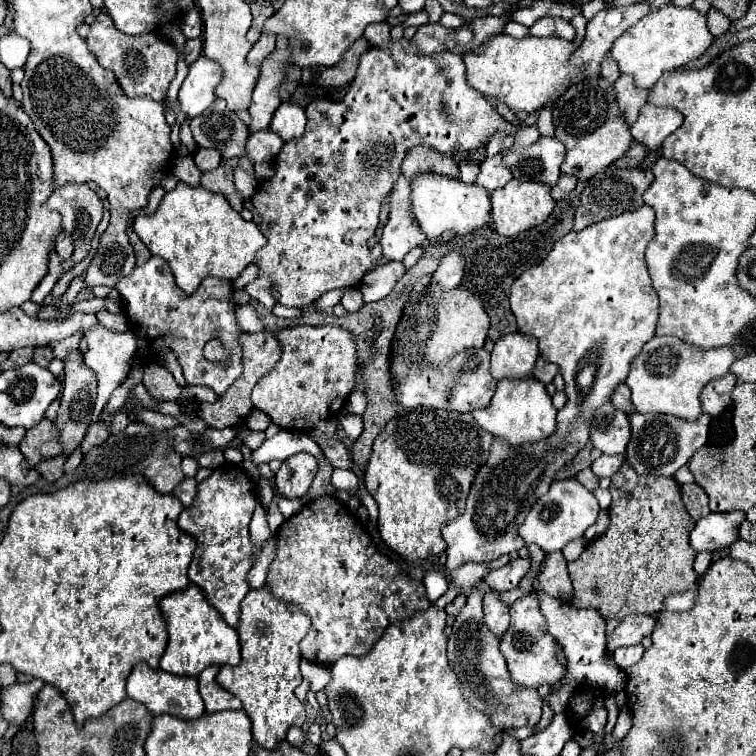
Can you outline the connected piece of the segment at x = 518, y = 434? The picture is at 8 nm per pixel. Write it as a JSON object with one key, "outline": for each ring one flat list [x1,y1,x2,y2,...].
{"outline":[[533,377,523,379,503,379,497,383,497,391,487,409,477,409,471,413,475,421,495,437,501,437,513,445,521,445,527,441,547,439,555,431,555,415,557,409,551,403,545,385]]}

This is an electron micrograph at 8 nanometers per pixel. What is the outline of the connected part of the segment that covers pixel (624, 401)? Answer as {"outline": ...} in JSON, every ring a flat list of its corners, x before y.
{"outline":[[621,383,617,387,617,391,613,393,611,401,613,401,615,407,619,407,619,411,625,411,627,415,633,415,635,413,633,411,633,403,631,403,631,391,629,391,629,387,625,383]]}

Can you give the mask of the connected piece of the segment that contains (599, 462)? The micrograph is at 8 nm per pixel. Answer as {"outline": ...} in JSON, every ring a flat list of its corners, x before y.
{"outline":[[601,455,599,459,593,461,591,469,597,477,611,477,619,471,623,461,625,461,625,455]]}

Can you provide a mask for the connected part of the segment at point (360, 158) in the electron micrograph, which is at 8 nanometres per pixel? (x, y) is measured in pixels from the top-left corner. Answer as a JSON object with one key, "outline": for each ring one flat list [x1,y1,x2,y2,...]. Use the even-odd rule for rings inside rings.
{"outline":[[401,39,399,43,395,41,389,41,387,49,369,49,365,55,361,55,359,59,359,67,357,67,357,75,347,91,347,95,339,101,339,103,331,103,331,101,313,101,307,105,307,127,305,127,305,133,303,137,295,139,295,141,287,141,281,149,281,155,275,157,275,175,269,179,269,181,263,181,255,195,253,195,253,207,255,211,261,215,263,223,269,227,269,235,267,235,267,243,257,251,255,255,255,263,261,271,267,271,273,281,275,281,275,287,279,289,281,297,279,297,279,303,285,305,285,307,309,307,311,303,315,303,323,293,331,291,331,289,339,289,339,287,357,287,365,273,369,273,371,269,377,267,377,261,371,257,371,249,369,249,369,237,375,233,377,225,379,225,379,209,381,209,381,201,383,197,393,189,393,183,395,179,399,177,401,173,401,161,407,153,407,149,415,147,415,145,427,145,439,153,445,153,445,155,457,155,457,153,463,153,463,151,471,151,471,149,477,149,481,145,485,145,491,135,495,135,499,129,507,129,507,131,519,131,521,125,511,125,507,123,485,99,481,93,477,93,475,89,471,89,465,81,465,63,459,55,455,53,449,53,449,51,443,51,443,53,437,53,437,55,431,55,431,57,421,57,415,53,415,45,413,41,409,39]]}

